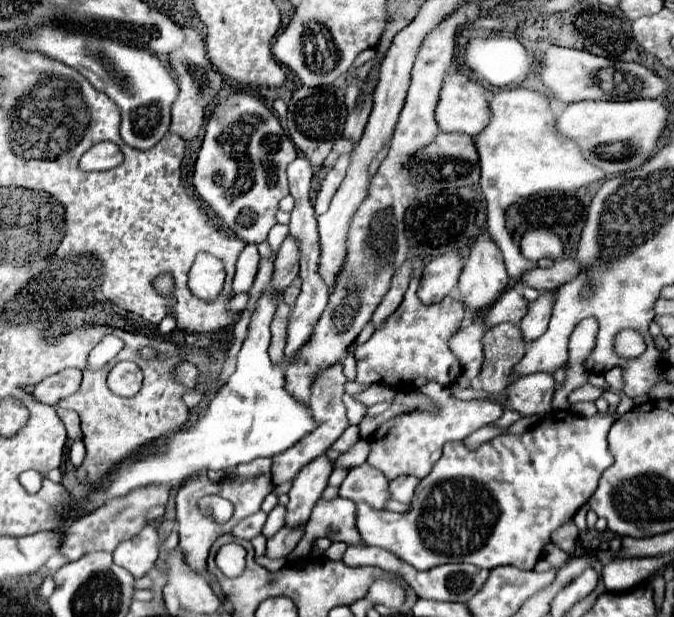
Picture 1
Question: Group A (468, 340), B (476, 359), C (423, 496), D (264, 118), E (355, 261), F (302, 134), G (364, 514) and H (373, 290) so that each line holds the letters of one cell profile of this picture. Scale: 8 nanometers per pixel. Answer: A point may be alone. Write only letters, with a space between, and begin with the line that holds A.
A B
C G
D
E H
F

